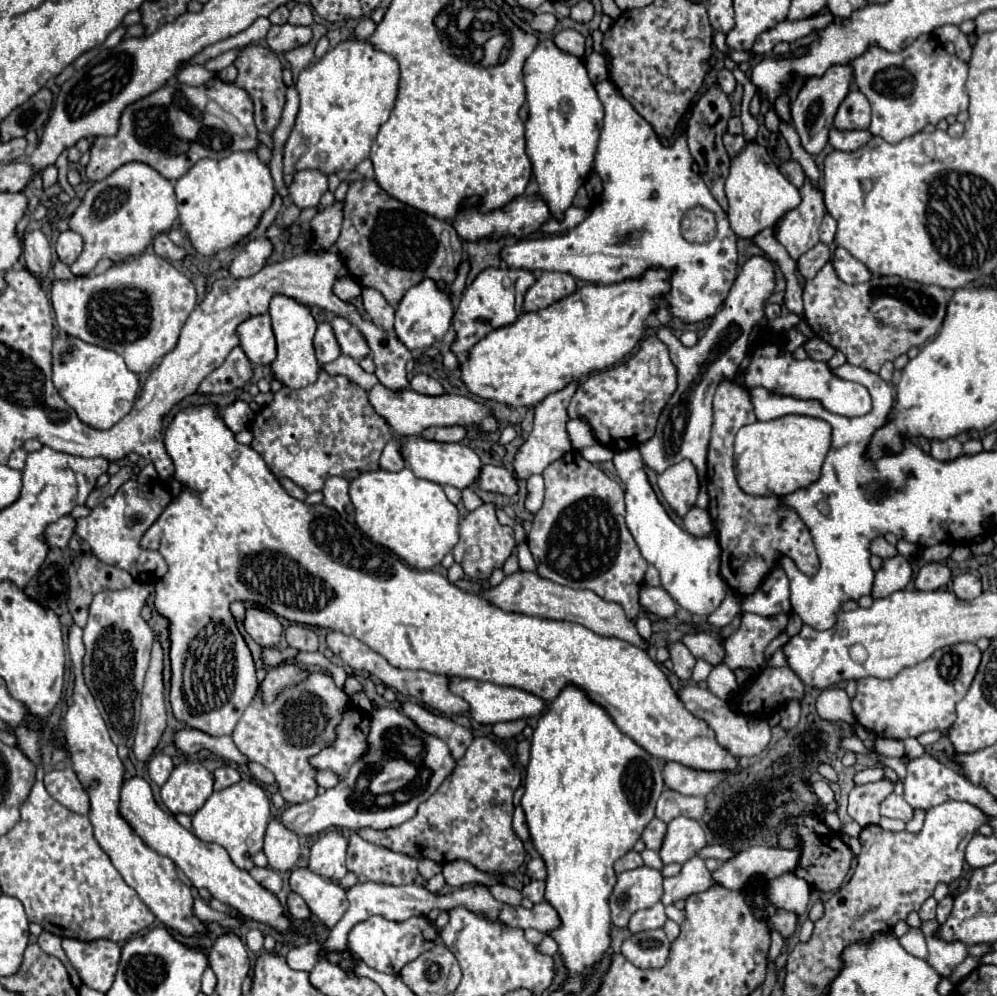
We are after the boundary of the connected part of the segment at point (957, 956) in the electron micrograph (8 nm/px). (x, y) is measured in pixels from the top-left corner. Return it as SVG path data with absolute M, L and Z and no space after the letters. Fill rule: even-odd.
M924 920L922 922L922 932L926 936L926 944L928 944L928 964L944 978L948 978L952 974L952 970L968 956L968 948L964 942L946 942L942 938L938 938L938 930L940 924L938 920Z

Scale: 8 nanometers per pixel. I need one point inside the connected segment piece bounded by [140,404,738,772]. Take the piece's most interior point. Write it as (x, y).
(233, 533)

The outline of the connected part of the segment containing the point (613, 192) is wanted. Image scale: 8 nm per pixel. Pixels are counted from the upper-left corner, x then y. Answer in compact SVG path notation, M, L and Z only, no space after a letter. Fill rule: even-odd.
M608 80L598 82L594 88L606 112L594 160L594 172L602 180L600 204L568 234L520 240L502 250L502 260L508 268L532 272L558 270L594 284L638 278L644 270L662 266L670 270L672 290L666 296L666 306L674 318L682 322L700 322L714 316L736 278L736 234L730 230L724 210L712 198L700 174L692 170L694 158L688 152L686 134L678 134L672 146L664 146L652 126ZM694 206L714 210L720 222L714 240L704 244L684 240L680 220L684 212Z

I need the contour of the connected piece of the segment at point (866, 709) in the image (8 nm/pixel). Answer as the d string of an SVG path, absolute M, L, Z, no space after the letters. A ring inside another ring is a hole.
M960 642L948 648L940 648L924 662L904 668L890 680L862 678L858 680L858 692L852 700L856 722L882 738L910 738L928 730L940 730L948 734L956 720L956 704L962 700L974 680L980 664L980 648L972 642Z

